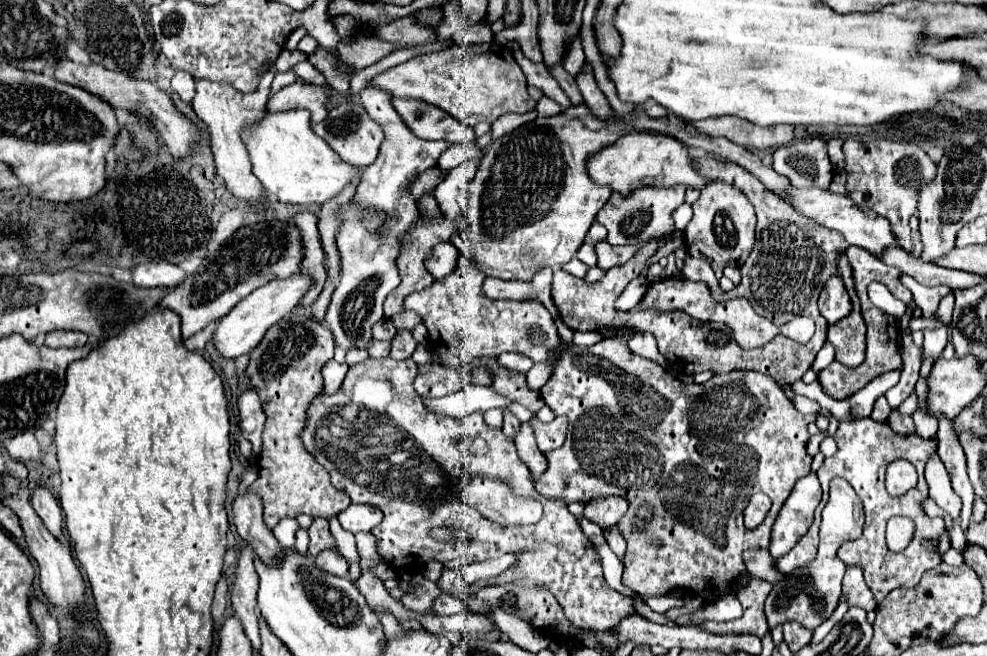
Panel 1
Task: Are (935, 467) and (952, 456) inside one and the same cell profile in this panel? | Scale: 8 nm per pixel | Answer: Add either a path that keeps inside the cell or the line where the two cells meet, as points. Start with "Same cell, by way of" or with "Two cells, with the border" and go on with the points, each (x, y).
Two cells, with the border (936, 454), (940, 456), (945, 467), (949, 470), (953, 489), (961, 497), (962, 509), (959, 522)

